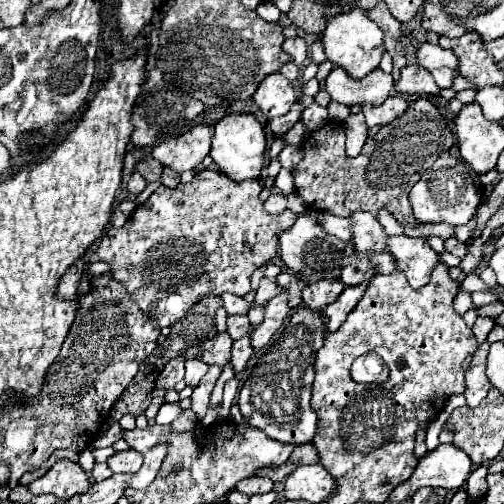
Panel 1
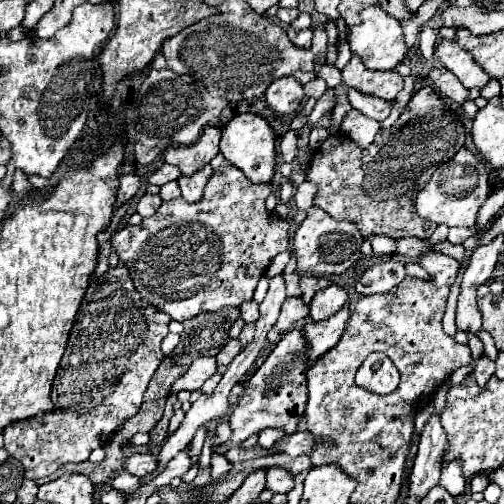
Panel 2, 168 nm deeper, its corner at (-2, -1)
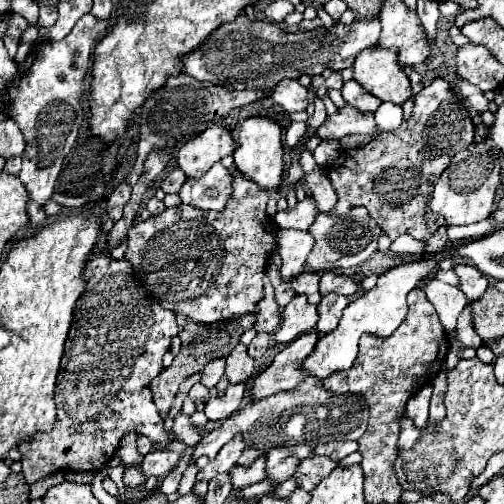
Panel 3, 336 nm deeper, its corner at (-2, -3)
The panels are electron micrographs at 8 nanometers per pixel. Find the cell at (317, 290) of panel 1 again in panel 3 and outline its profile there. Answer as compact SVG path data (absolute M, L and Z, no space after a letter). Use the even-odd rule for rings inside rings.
M325 294L321 298L321 302L317 304L317 312L319 312L319 322L317 322L317 332L327 334L331 330L337 328L339 318L343 314L343 310L347 308L349 300L347 296L339 296L339 294Z

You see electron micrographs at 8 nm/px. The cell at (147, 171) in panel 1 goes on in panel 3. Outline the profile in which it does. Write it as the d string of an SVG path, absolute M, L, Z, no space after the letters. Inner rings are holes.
M175 168L175 170L171 170L167 176L165 176L165 180L161 182L161 190L163 192L179 192L181 190L181 186L183 186L183 182L185 182L185 174L183 174L183 170L179 170L179 168Z

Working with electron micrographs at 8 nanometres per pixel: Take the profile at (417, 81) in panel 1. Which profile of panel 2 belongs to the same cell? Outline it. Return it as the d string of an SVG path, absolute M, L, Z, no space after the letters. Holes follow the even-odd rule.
M433 68L429 72L429 78L433 80L435 90L441 96L447 96L451 100L457 100L457 104L463 104L469 100L469 90L457 80L457 76L447 68Z

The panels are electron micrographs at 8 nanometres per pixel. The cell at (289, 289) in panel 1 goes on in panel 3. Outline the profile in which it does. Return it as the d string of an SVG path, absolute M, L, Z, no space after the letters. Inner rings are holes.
M333 272L321 274L321 280L319 280L319 292L321 292L321 296L325 296L325 294L329 294L329 292L343 294L343 296L351 296L351 294L355 294L357 290L361 290L359 284L353 282L353 280L347 278L347 276L333 274Z

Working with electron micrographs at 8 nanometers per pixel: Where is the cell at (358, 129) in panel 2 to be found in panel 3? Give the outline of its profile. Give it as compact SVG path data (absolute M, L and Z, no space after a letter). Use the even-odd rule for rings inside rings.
M345 106L325 120L325 124L317 130L317 136L321 136L323 140L339 140L349 134L373 134L375 130L377 126L373 114L363 114L353 106Z

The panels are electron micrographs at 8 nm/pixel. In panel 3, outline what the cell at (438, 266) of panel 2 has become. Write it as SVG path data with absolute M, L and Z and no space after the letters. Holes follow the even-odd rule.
M457 264L453 270L455 270L457 278L459 278L459 290L461 290L471 302L483 296L483 292L487 290L489 280L487 280L475 266Z

